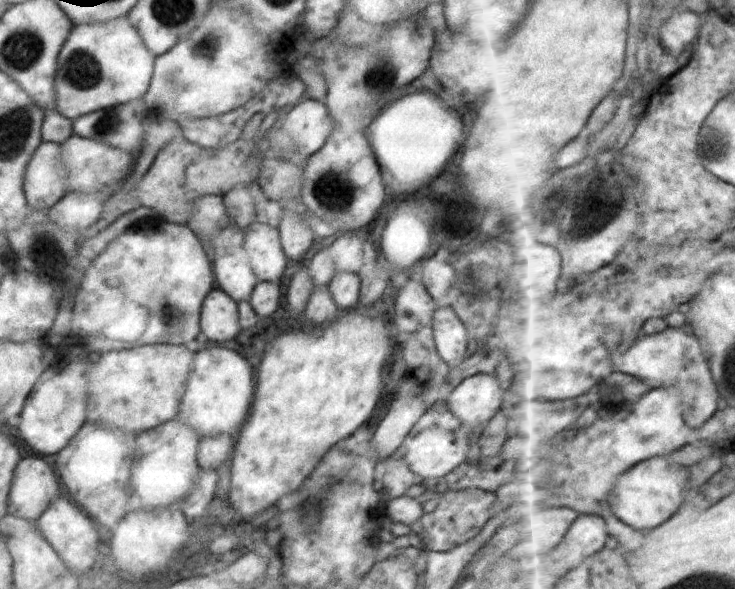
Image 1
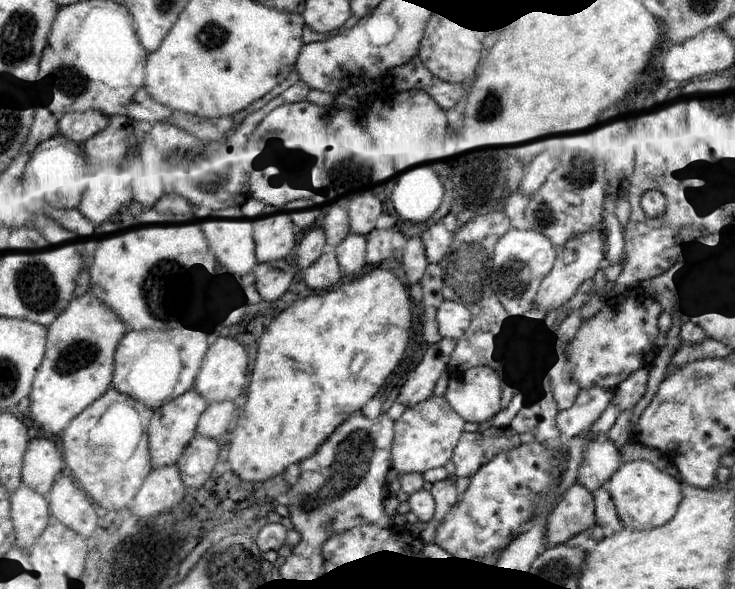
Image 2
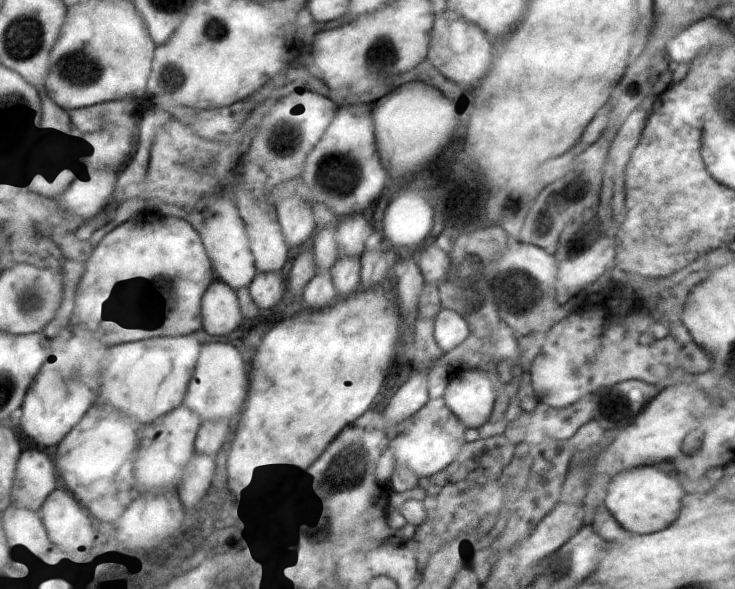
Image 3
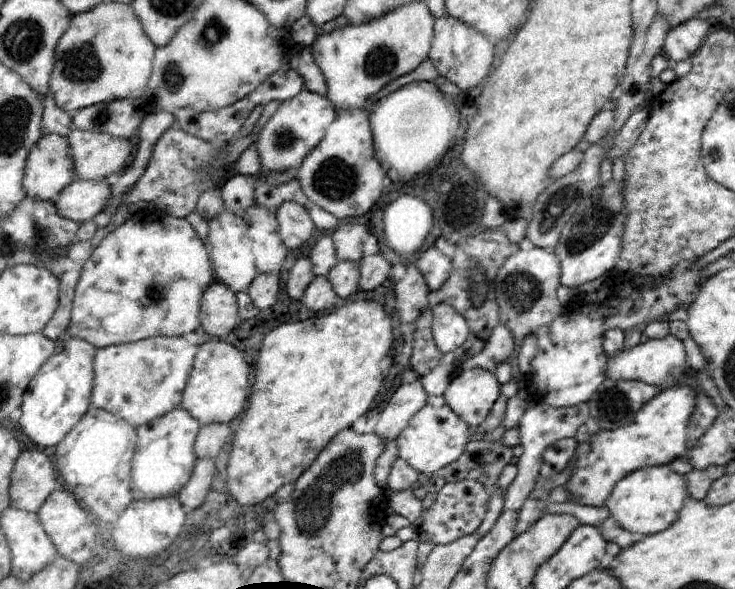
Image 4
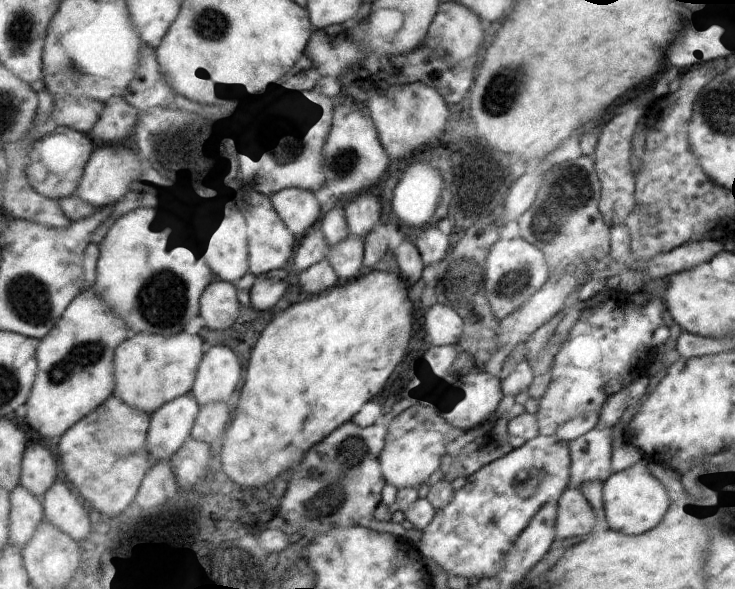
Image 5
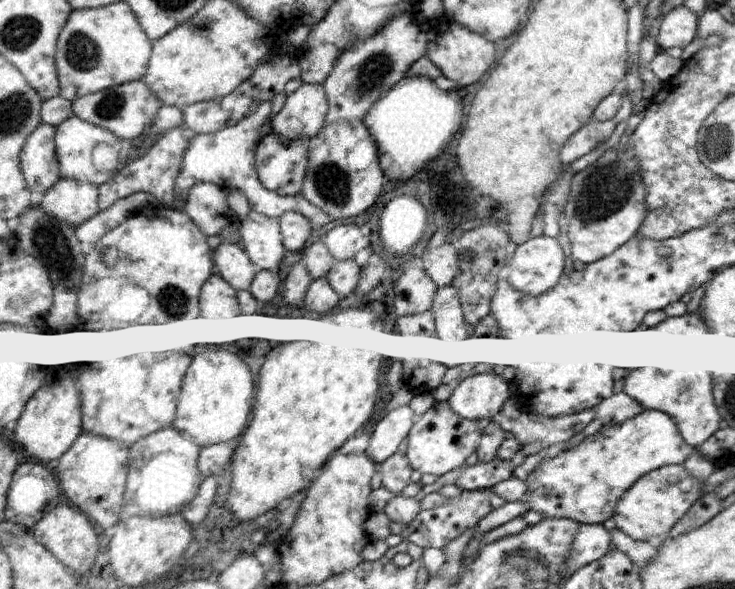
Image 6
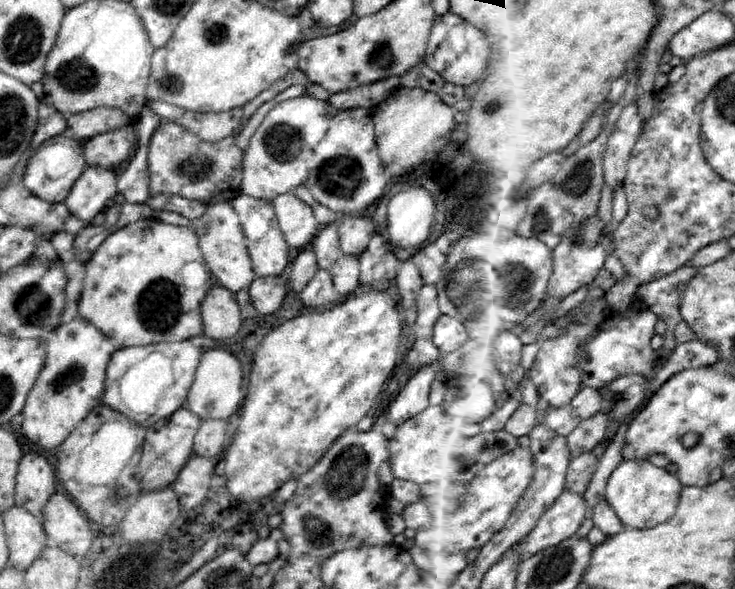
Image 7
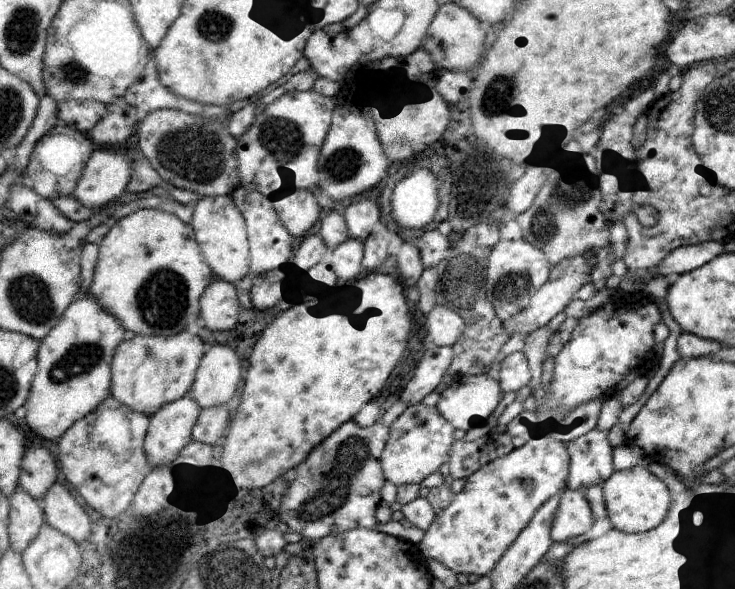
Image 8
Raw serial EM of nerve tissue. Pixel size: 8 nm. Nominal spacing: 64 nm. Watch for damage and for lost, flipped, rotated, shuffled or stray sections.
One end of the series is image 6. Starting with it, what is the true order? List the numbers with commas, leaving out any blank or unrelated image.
6, 1, 4, 3, 7, 2, 8, 5

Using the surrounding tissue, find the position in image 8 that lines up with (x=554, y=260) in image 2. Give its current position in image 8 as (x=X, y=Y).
(x=549, y=271)

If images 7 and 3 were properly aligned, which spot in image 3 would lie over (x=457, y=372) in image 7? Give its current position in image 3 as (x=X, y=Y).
(x=456, y=367)

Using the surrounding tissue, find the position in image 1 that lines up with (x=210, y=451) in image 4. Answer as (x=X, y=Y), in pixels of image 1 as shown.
(x=211, y=458)

